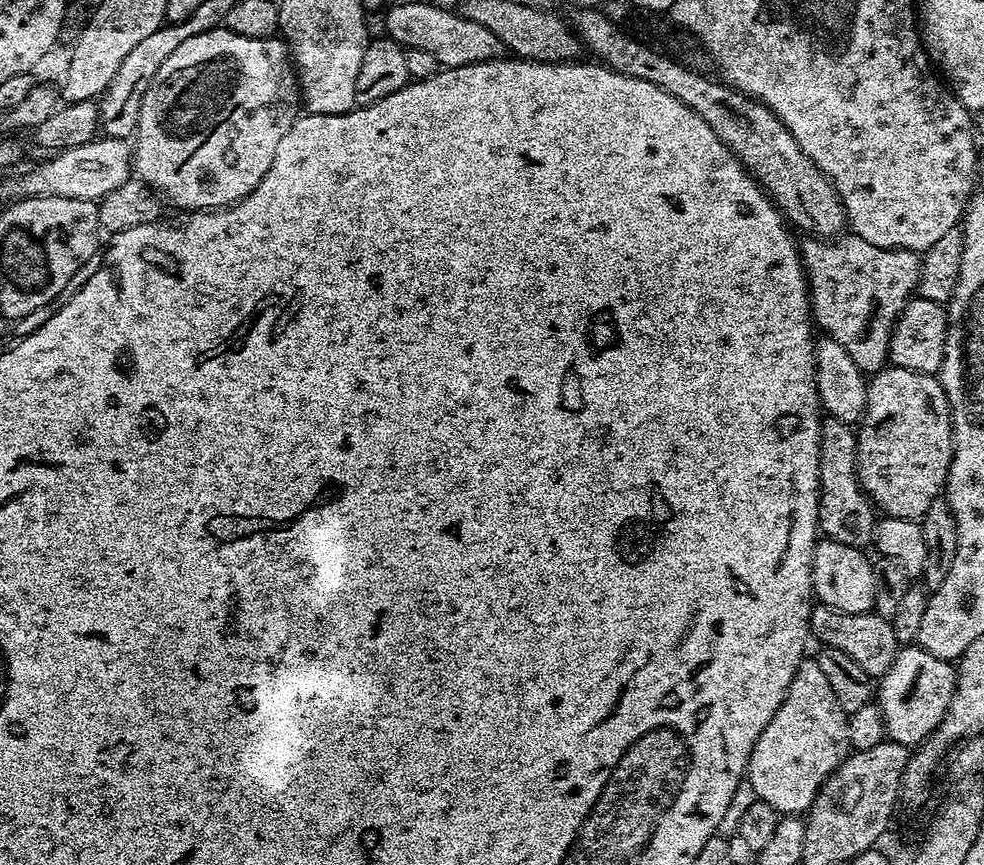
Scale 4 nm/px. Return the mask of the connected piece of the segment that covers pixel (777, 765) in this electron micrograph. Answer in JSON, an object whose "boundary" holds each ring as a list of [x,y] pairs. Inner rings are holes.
{"boundary":[[[814,658],[801,660],[794,674],[794,682],[790,682],[790,690],[786,690],[786,698],[782,706],[770,718],[766,730],[758,734],[758,742],[754,742],[754,750],[748,759],[746,778],[754,786],[758,800],[770,802],[774,810],[781,814],[804,814],[819,794],[820,788],[827,782],[829,774],[848,757],[849,713],[838,706],[838,698],[834,698],[834,690],[830,690],[830,681],[818,667]]]}

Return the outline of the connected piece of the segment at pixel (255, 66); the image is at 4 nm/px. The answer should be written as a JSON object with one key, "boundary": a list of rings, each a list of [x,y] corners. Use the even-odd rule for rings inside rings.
{"boundary":[[[226,27],[215,28],[197,36],[186,38],[162,66],[158,66],[158,74],[154,74],[154,82],[150,82],[150,90],[146,90],[146,98],[142,98],[142,110],[138,114],[138,126],[134,137],[134,172],[141,180],[148,183],[165,201],[168,200],[176,208],[184,208],[188,212],[215,210],[244,200],[266,178],[266,170],[274,163],[274,154],[278,154],[278,142],[282,142],[286,130],[294,126],[296,117],[301,115],[302,101],[300,99],[300,82],[294,67],[294,61],[287,44],[280,38],[259,40],[246,38],[242,34],[234,34]]]}

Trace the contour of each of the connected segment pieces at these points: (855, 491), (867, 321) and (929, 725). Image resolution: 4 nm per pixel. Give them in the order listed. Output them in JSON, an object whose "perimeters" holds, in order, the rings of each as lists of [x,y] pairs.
{"perimeters":[[[[831,418],[820,421],[820,453],[818,454],[820,479],[819,531],[834,542],[867,549],[876,535],[877,509],[862,491],[856,477],[856,432],[849,425]]],[[[841,234],[835,239],[828,238],[808,238],[805,244],[799,245],[800,260],[804,263],[804,274],[808,277],[808,294],[812,306],[812,319],[815,327],[821,333],[830,338],[834,338],[834,342],[838,342],[838,346],[843,346],[846,354],[850,354],[850,358],[854,358],[854,362],[860,367],[860,371],[865,374],[875,374],[889,363],[888,347],[890,346],[890,338],[892,337],[892,328],[896,324],[896,318],[900,311],[906,307],[909,300],[913,299],[914,293],[917,291],[917,284],[920,280],[920,264],[921,257],[917,253],[906,250],[905,248],[883,248],[882,246],[874,246],[874,242],[866,242],[861,236],[855,234]]],[[[919,646],[901,647],[890,670],[878,680],[878,703],[887,739],[909,746],[923,744],[942,722],[955,689],[956,670],[949,661],[934,658],[934,654]]]]}

